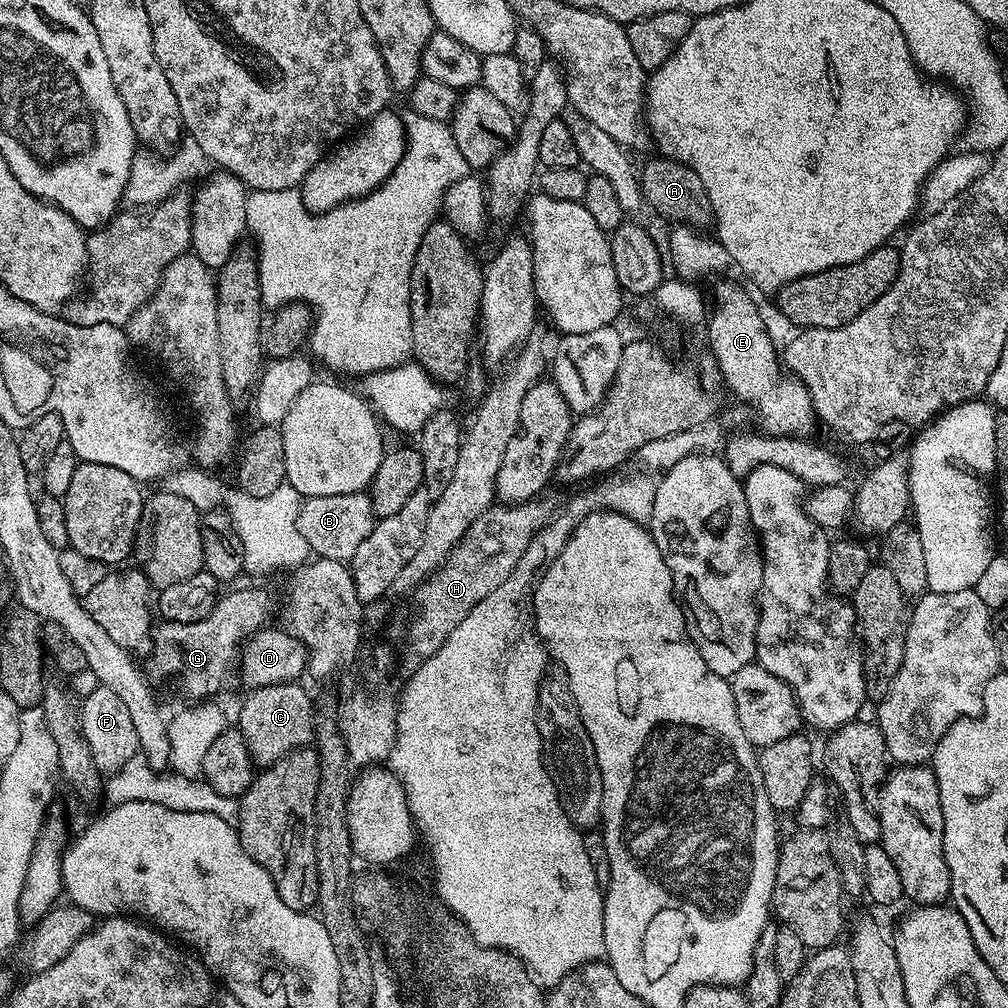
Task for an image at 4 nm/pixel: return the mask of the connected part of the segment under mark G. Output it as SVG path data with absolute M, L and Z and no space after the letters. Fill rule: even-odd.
M240 588L237 592L225 591L217 599L216 605L198 622L183 624L173 620L164 620L155 625L150 636L150 655L152 654L152 668L160 676L177 676L180 684L189 692L192 698L202 698L208 687L216 684L229 675L228 667L235 665L238 660L238 649L246 640L269 623L268 615L272 612L272 604L268 596L260 588Z

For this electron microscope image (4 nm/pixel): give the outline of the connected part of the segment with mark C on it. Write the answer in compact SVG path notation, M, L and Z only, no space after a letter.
M282 683L251 689L243 697L241 710L244 711L244 727L239 729L246 738L250 754L255 753L260 760L268 761L279 756L292 744L303 743L308 737L308 729L314 724L314 703L299 683Z

